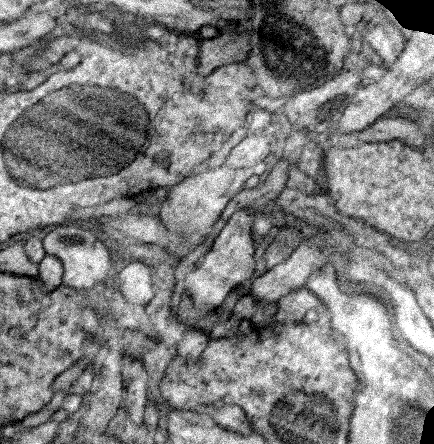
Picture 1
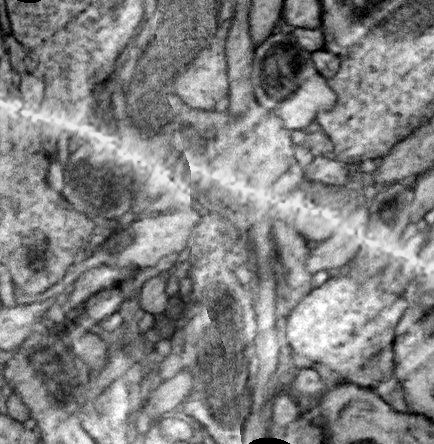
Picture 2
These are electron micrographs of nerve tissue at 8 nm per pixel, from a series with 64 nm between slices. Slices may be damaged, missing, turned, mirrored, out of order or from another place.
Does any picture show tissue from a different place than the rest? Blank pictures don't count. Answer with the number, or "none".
none

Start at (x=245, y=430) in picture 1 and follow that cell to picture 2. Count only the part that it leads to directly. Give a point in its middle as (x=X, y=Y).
(x=391, y=211)

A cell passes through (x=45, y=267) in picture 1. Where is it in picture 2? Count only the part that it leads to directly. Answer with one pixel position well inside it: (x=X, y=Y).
(x=328, y=65)

